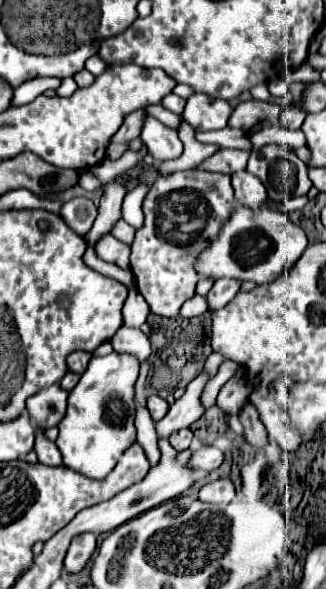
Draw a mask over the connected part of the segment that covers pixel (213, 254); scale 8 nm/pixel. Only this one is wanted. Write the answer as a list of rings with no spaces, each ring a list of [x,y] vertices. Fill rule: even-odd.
[[[236,204],[232,216],[222,224],[220,234],[198,254],[196,272],[200,278],[238,278],[252,280],[256,284],[274,282],[278,274],[286,272],[286,268],[294,266],[294,262],[302,256],[306,248],[306,234],[300,226],[290,222],[286,212],[264,206],[264,208],[248,208]]]

